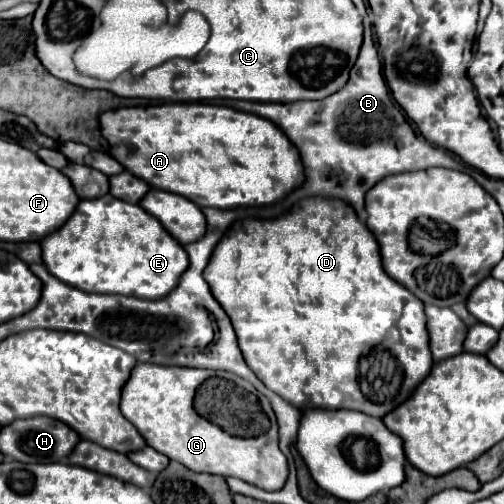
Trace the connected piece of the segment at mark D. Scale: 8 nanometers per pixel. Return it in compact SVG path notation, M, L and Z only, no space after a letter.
M305 198L299 204L295 204L289 212L271 218L243 218L231 224L231 228L221 236L221 240L215 246L213 256L209 258L209 266L203 270L203 278L211 288L213 298L221 304L221 308L231 318L231 324L239 338L239 348L245 356L245 362L249 368L257 374L257 378L275 394L279 394L283 400L291 402L299 410L305 408L347 408L347 410L359 410L369 416L383 418L391 410L395 410L403 400L411 396L411 390L415 390L421 380L429 374L433 360L429 350L429 336L425 328L425 312L423 302L413 296L405 286L395 282L387 276L381 264L379 244L371 230L357 218L351 204L335 198Z

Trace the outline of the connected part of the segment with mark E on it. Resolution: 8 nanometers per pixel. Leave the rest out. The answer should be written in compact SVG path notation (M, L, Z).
M111 194L93 200L81 200L71 218L57 232L51 232L41 240L41 252L43 264L47 266L49 274L77 290L81 288L85 292L125 294L145 300L157 300L169 294L177 286L179 274L185 272L185 266L189 264L183 246L173 240L173 236L169 236L169 232L161 226L161 222L157 222L157 218L145 214L141 206L113 198Z

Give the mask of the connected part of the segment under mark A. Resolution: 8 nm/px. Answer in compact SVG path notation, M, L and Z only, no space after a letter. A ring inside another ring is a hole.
M164 102L137 108L117 108L99 116L101 134L109 142L109 154L133 176L145 180L151 188L181 194L199 208L235 208L261 206L287 196L301 182L301 160L293 144L273 126L257 116L209 102Z

